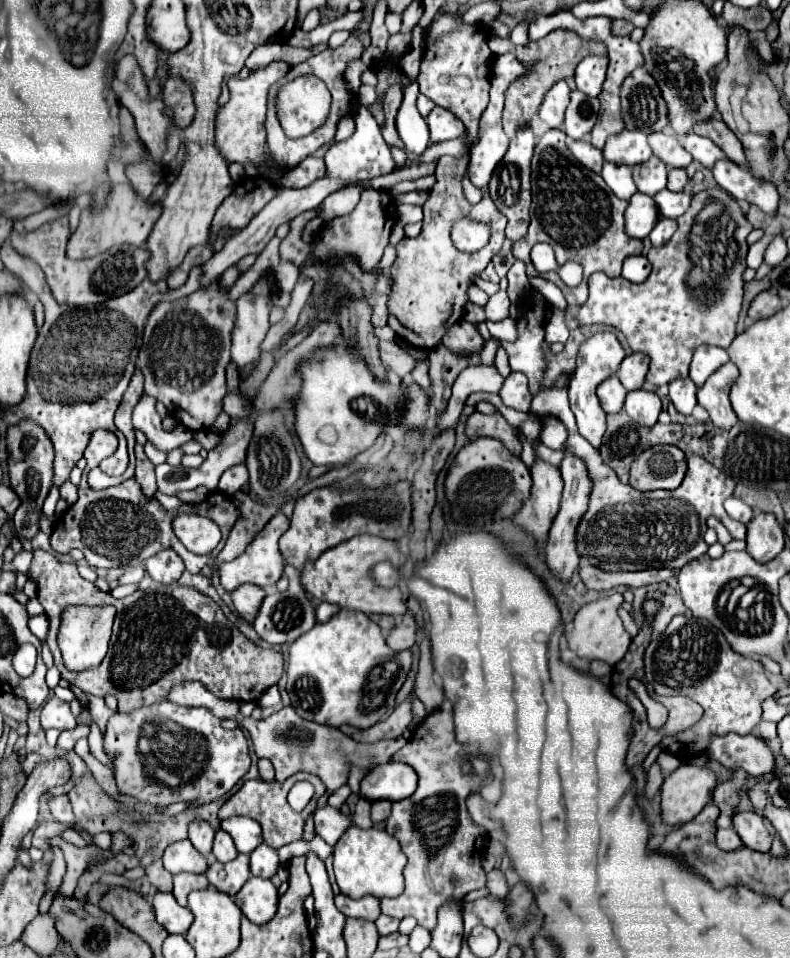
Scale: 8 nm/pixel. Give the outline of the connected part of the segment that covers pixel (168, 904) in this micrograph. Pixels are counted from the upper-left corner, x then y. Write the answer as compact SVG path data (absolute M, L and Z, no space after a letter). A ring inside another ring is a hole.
M156 893L154 913L156 921L168 933L186 933L192 925L192 913L186 907L180 907L172 893Z

